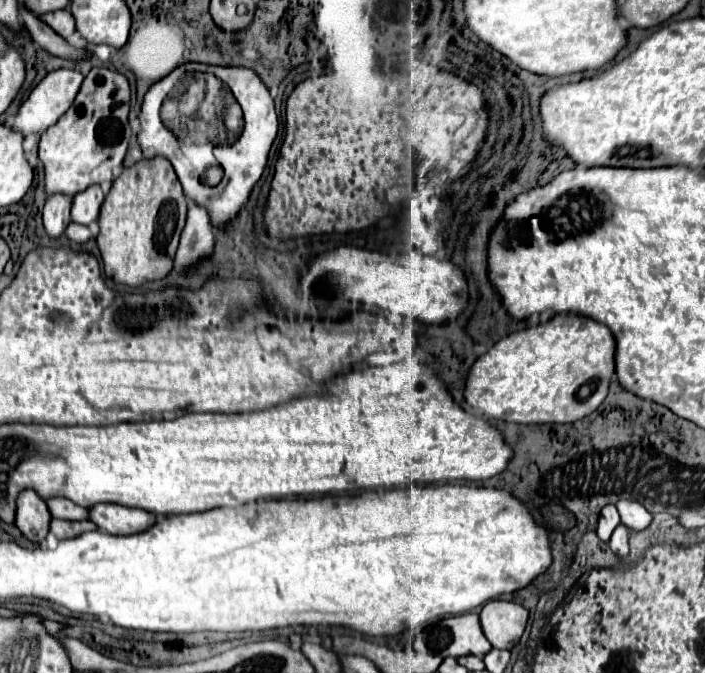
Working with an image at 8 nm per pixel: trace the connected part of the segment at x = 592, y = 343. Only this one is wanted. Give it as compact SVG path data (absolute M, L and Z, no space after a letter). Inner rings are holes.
M555 314L545 324L537 324L537 326L531 326L531 328L509 334L507 338L499 340L487 354L477 358L477 362L471 366L471 372L469 372L469 378L467 378L465 400L481 416L491 416L491 418L507 420L507 422L517 422L517 424L567 424L567 422L581 420L583 416L591 414L599 408L599 404L605 400L605 396L609 392L609 384L611 384L613 374L615 374L615 338L613 338L611 330L607 326L595 322L593 318L587 318L587 316L581 316L581 314L565 314L565 316Z

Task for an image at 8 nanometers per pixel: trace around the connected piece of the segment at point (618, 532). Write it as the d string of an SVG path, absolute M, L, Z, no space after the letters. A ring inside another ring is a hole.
M617 526L615 528L615 532L613 532L613 536L611 536L611 540L609 540L609 546L611 546L611 550L613 550L613 554L615 556L619 556L619 558L627 558L627 554L629 554L629 544L627 544L627 538L629 538L629 530L625 528L625 526Z

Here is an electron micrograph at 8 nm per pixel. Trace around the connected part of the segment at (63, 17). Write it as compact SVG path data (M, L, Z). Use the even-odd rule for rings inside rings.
M55 10L55 12L43 14L41 20L47 26L51 26L63 38L69 38L75 32L75 20L73 20L73 16L71 16L69 10Z

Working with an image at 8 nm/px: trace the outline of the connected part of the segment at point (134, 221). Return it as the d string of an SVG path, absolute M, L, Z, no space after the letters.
M143 158L123 168L101 206L97 246L101 250L105 274L127 286L141 286L143 282L167 276L173 268L185 214L187 198L167 158Z

